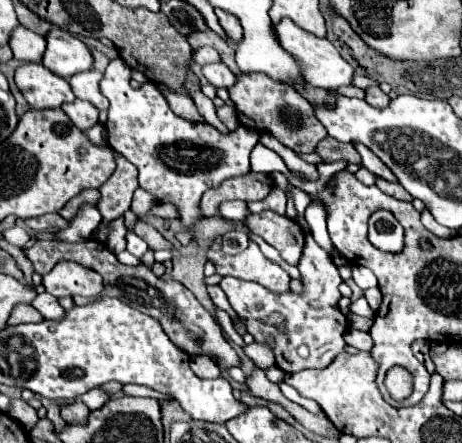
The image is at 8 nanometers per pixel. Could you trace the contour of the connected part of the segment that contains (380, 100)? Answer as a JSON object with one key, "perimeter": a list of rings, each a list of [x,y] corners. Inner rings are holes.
{"perimeter":[[[373,85],[365,89],[365,101],[373,107],[385,107],[389,103],[389,97],[377,85]]]}

